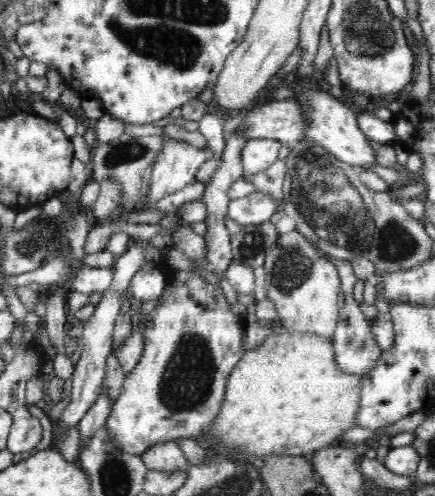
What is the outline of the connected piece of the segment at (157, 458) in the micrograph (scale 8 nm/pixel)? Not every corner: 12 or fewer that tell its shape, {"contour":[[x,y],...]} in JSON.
{"contour":[[176,441],[141,454],[148,469],[181,471],[188,460]]}

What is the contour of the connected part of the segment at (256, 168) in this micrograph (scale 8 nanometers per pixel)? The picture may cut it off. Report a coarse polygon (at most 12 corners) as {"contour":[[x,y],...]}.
{"contour":[[249,140],[242,152],[244,175],[264,172],[279,160],[282,143]]}

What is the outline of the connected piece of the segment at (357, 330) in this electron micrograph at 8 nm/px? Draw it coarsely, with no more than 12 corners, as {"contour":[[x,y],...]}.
{"contour":[[319,250],[336,267],[345,303],[332,338],[334,361],[363,375],[383,350],[354,301],[350,259]]}

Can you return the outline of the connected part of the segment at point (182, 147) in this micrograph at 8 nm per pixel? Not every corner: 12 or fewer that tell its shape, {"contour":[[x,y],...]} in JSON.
{"contour":[[166,134],[151,170],[148,209],[194,183],[215,156]]}

